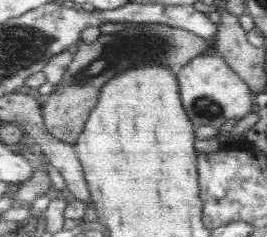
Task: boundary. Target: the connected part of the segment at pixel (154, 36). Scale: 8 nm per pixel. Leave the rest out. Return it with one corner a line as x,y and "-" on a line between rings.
158,22
128,24
125,30
115,34
102,34
91,44
76,42
79,49
73,53
72,63
64,72
55,90
42,100
42,119
46,131
55,138
75,146
84,132
84,125
96,108
101,88
116,74
155,61
170,69
183,68
192,58
211,51
212,43
193,31
183,30

